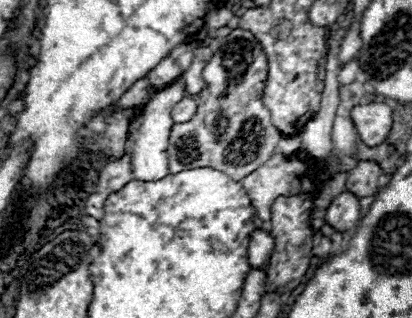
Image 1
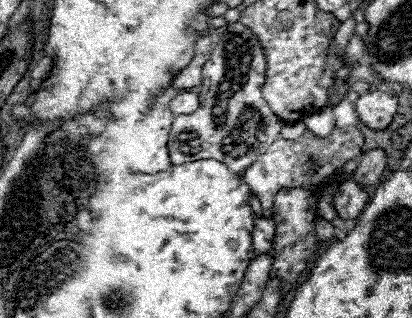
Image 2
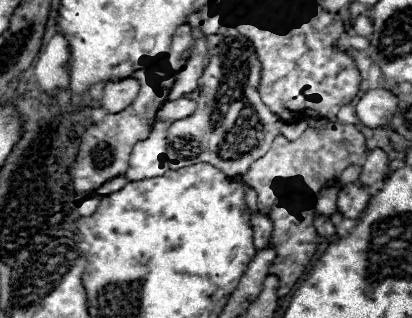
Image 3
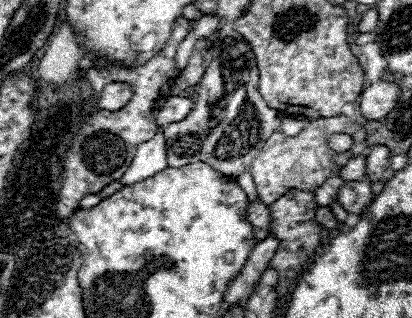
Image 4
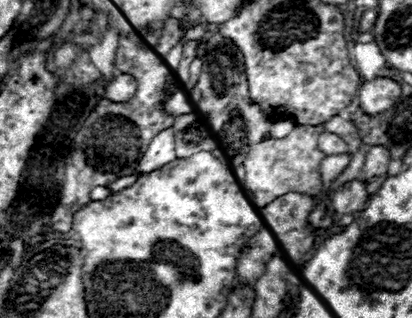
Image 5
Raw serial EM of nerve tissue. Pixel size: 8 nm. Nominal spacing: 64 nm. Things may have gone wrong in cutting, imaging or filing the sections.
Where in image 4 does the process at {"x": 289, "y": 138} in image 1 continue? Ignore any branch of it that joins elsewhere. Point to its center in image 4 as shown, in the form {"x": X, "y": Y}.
{"x": 291, "y": 127}

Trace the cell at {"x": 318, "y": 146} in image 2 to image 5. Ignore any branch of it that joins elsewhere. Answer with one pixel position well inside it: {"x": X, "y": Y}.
{"x": 277, "y": 167}

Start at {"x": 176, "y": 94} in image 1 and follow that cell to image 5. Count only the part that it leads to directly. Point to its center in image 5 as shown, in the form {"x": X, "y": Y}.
{"x": 160, "y": 152}

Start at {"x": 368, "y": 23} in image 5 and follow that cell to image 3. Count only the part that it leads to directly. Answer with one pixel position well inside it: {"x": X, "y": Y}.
{"x": 363, "y": 27}

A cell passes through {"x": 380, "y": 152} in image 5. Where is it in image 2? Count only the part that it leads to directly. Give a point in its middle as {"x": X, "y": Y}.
{"x": 374, "y": 162}

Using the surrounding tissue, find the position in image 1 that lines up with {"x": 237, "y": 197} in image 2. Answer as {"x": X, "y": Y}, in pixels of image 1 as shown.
{"x": 235, "y": 203}

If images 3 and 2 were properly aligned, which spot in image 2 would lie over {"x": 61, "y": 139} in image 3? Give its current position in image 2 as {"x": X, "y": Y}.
{"x": 59, "y": 145}

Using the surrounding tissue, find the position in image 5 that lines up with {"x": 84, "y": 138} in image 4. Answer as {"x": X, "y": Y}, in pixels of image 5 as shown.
{"x": 91, "y": 132}

